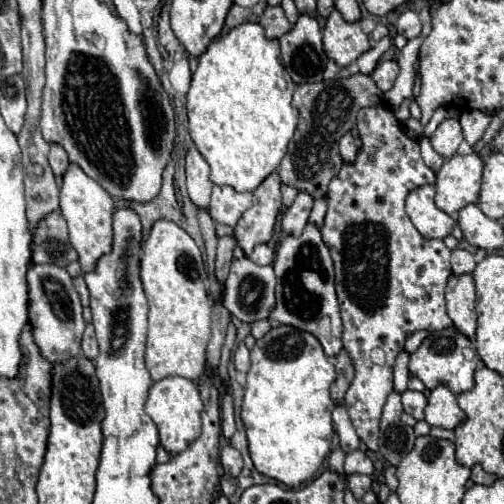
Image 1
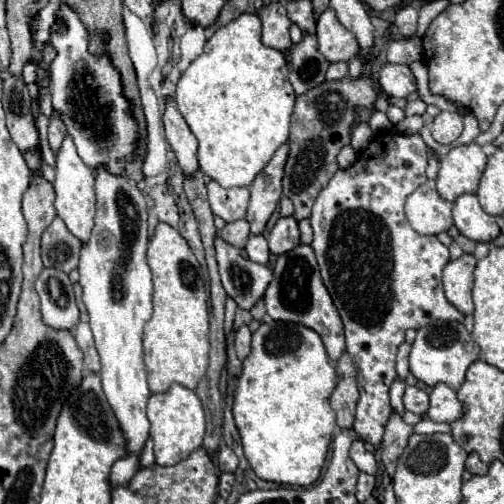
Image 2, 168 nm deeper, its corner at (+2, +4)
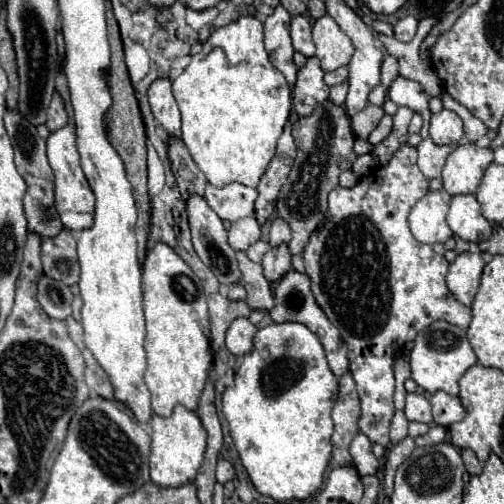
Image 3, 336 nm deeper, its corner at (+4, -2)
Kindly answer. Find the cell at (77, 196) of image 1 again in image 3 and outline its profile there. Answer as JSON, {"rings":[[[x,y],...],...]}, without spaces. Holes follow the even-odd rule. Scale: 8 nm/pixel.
{"rings":[[[73,122],[49,136],[47,158],[55,174],[55,208],[61,218],[61,224],[69,230],[87,230],[89,226],[93,226],[93,192],[89,190],[89,184],[85,182],[85,174],[79,164]]]}

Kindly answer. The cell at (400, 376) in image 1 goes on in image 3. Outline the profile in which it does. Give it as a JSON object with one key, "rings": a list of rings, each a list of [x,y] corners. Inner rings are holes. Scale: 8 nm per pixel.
{"rings":[[[401,410],[395,412],[393,420],[391,420],[391,444],[397,444],[399,440],[403,440],[407,436],[407,418]]]}

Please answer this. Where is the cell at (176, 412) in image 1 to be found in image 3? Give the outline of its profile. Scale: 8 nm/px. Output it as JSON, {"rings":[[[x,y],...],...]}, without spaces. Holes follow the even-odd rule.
{"rings":[[[177,404],[171,416],[159,416],[153,414],[151,418],[151,454],[149,454],[149,468],[151,468],[151,480],[159,486],[183,486],[185,482],[193,480],[205,454],[207,434],[201,426],[199,416]]]}

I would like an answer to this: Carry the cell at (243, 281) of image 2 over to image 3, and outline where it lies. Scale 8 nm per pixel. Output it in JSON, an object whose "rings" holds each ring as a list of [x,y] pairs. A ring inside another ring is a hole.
{"rings":[[[193,196],[187,200],[187,210],[189,210],[189,226],[191,226],[191,238],[193,238],[193,246],[197,256],[209,266],[209,270],[217,276],[217,280],[225,286],[231,284],[239,284],[243,280],[241,270],[237,266],[237,258],[235,258],[235,250],[229,246],[227,242],[227,232],[223,228],[221,218],[207,206],[205,198],[201,196]]]}

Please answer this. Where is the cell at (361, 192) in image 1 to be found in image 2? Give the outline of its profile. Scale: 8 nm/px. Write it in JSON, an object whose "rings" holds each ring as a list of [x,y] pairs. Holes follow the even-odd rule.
{"rings":[[[399,132],[377,136],[351,168],[335,172],[319,192],[311,214],[311,248],[343,320],[347,352],[361,380],[353,430],[375,448],[391,416],[389,386],[397,376],[395,354],[405,332],[435,320],[465,320],[445,298],[441,284],[441,272],[449,262],[447,246],[437,236],[417,234],[403,212],[407,196],[427,182],[425,168],[427,146],[421,136]]]}

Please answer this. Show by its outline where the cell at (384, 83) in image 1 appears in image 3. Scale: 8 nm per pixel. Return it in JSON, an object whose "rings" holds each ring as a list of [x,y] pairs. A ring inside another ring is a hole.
{"rings":[[[397,76],[389,88],[389,98],[397,104],[397,106],[409,106],[411,110],[415,110],[417,114],[423,116],[423,120],[429,120],[431,112],[429,112],[429,96],[421,90],[421,86],[417,86],[417,82],[407,80],[403,76]]]}

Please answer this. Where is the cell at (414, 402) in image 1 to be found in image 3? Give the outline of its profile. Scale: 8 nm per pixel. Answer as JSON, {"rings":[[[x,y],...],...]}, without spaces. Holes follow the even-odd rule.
{"rings":[[[407,394],[407,400],[405,400],[405,416],[407,420],[415,420],[415,422],[425,422],[429,424],[433,418],[431,418],[431,404],[425,396],[421,394]]]}

